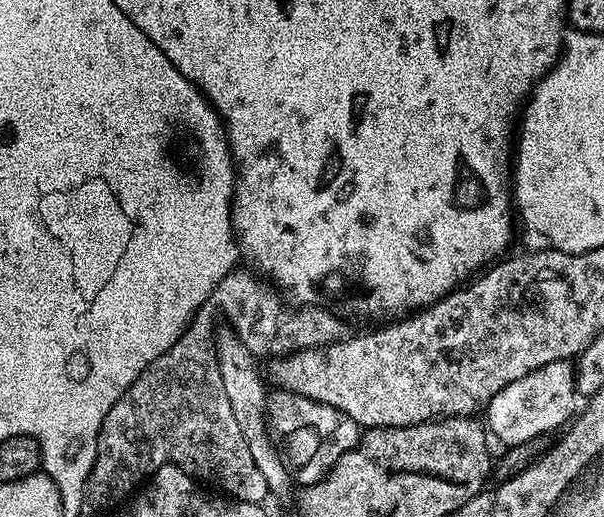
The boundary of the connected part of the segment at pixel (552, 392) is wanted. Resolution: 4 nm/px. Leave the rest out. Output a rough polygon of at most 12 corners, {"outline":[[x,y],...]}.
{"outline":[[551,362],[490,400],[486,426],[517,446],[567,427],[573,363]]}

